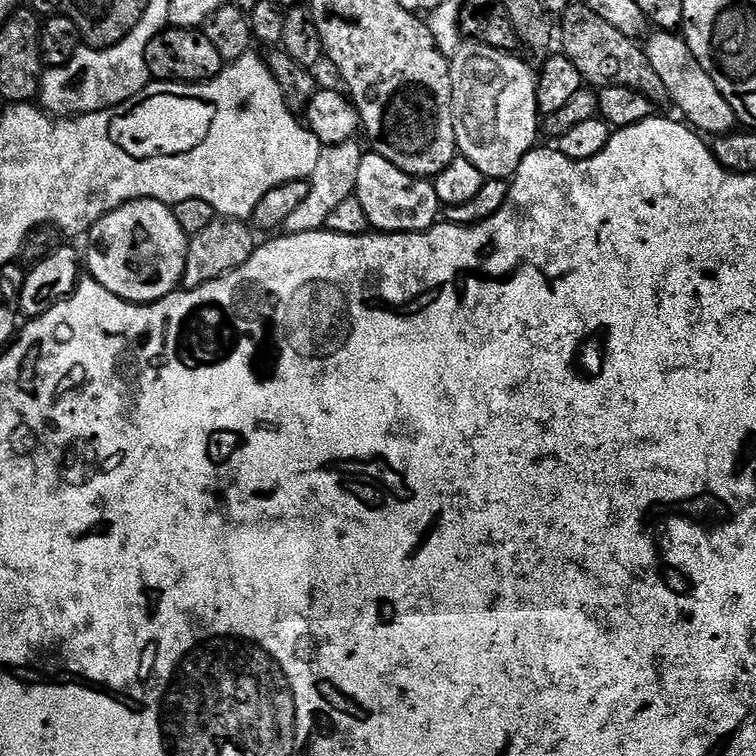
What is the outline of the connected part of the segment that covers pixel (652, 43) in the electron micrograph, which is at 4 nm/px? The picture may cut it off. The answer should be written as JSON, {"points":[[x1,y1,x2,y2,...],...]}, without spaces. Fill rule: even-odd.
{"points":[[656,30,647,40,648,45,644,48,645,53,643,52,646,64,652,67,653,74,660,79,660,84,668,91,669,98,680,107,679,115,700,134,727,134,733,131,738,121,730,102,726,102,718,86,714,86,714,78,710,78,710,74,706,74,702,66,698,66,698,58,690,54,690,46,685,42,683,35,672,30]]}

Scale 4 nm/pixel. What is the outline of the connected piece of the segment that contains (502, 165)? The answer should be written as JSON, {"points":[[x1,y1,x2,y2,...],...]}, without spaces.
{"points":[[473,39,461,43,457,52,450,57,450,103,456,118,456,147,459,155,474,162,474,166,478,166,478,170,482,170,484,177,490,180,508,180,515,176,525,154,537,147,536,132,538,136,542,128,542,113,536,105,537,73,531,68,531,63,523,64,518,57,519,55,509,54,501,48,491,48]]}

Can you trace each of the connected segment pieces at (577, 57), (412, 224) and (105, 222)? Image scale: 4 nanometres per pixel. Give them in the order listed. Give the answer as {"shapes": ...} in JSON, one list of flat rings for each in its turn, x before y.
{"shapes":[[[572,2,563,12,558,28,562,33,563,55,572,59,574,66,578,66,578,70,584,75,584,79,589,85,607,86,613,83,614,76,612,76,612,71,620,67,619,83,629,86,637,83,636,72,632,68,642,64,641,57,639,55,637,55,638,57,616,56,616,48,621,48,624,52,631,50,632,44,634,44,633,37,622,34,614,26,610,26,610,22,606,22,606,18,598,18,598,14,594,14,594,10,590,10,582,2]],[[371,150,365,151,362,163,358,166,355,195,366,210,369,225,380,234,426,232,442,216,442,205,431,179,406,174,398,170,394,162]],[[132,200,106,214,86,234,87,275,131,304,152,304,181,287,189,239,169,205,157,200]]]}

